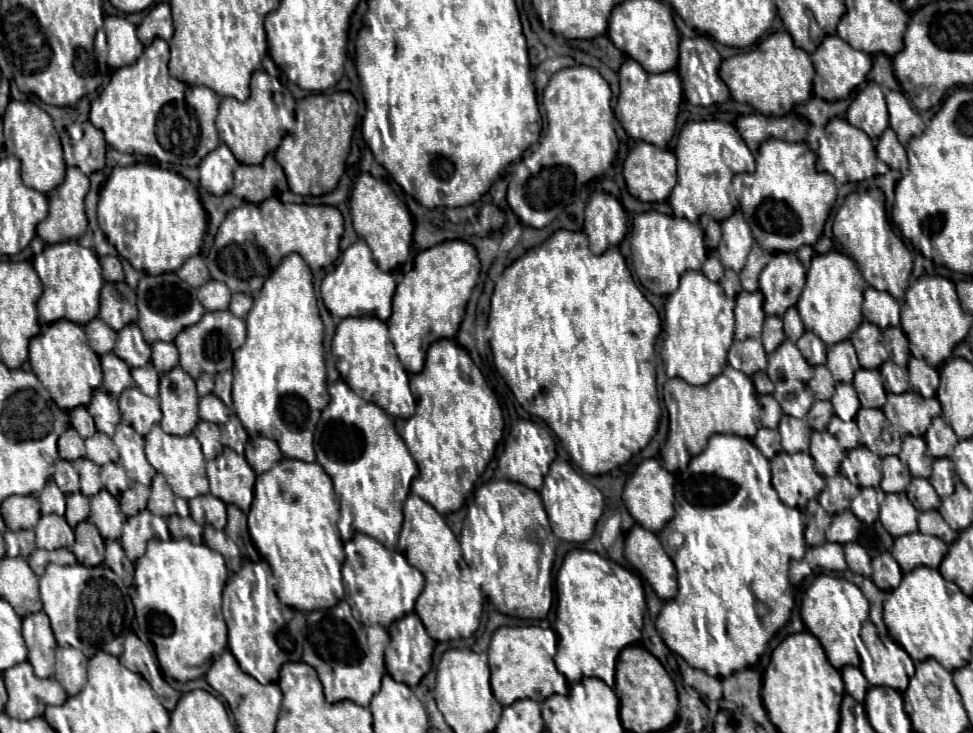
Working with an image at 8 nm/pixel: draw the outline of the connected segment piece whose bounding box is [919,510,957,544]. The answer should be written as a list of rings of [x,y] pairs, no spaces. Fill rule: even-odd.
[[[929,510],[929,512],[919,514],[919,530],[945,540],[945,544],[951,544],[957,538],[957,532],[953,532],[949,528],[949,524],[945,524],[943,516],[937,510]]]

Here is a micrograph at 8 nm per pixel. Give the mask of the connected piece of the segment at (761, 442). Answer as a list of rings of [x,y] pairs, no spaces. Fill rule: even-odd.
[[[759,428],[759,432],[753,438],[753,444],[761,450],[761,454],[765,458],[773,458],[777,452],[781,452],[781,444],[779,444],[779,432],[771,430],[771,428]]]

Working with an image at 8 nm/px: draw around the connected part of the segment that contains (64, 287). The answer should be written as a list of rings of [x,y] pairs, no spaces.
[[[75,240],[47,244],[43,252],[35,257],[33,265],[43,286],[42,296],[37,302],[38,320],[41,325],[49,325],[57,320],[69,320],[83,326],[97,316],[103,276],[99,258],[91,248],[85,248]]]

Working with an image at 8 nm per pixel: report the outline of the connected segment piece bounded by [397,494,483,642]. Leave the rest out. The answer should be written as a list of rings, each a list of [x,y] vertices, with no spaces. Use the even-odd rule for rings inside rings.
[[[409,494],[404,503],[404,519],[398,539],[398,550],[425,576],[425,588],[415,602],[415,614],[425,624],[429,636],[437,642],[469,638],[479,628],[483,612],[483,594],[461,566],[461,548],[443,520],[443,516],[425,500]]]

